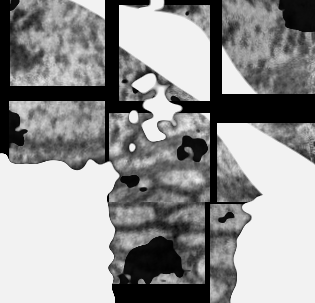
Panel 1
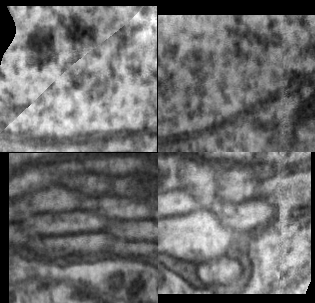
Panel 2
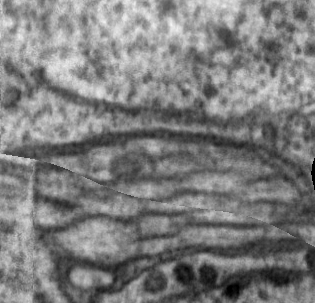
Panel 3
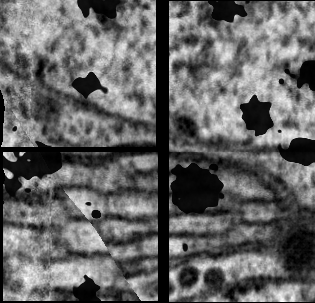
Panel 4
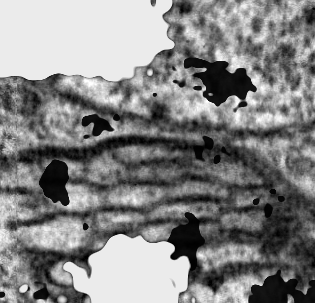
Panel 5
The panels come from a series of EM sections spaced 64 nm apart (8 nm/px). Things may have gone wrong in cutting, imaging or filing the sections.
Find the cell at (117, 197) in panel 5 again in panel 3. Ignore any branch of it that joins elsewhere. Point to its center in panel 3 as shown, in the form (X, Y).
(154, 190)

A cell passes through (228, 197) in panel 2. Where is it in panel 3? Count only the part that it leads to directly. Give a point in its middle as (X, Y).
(61, 186)

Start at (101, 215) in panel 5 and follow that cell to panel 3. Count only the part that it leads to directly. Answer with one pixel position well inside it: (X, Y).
(152, 225)

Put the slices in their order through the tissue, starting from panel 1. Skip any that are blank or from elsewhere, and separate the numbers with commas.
1, 4, 5, 3, 2

